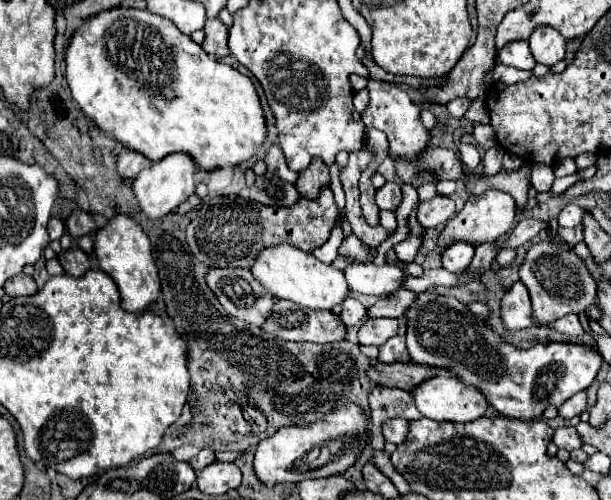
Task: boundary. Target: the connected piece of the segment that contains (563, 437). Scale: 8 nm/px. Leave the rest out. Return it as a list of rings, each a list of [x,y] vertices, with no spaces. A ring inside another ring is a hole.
[[[562,426],[554,432],[554,438],[552,442],[558,446],[558,448],[564,448],[564,450],[574,450],[574,448],[580,448],[582,446],[582,440],[578,438],[576,430],[570,428],[570,426]]]

